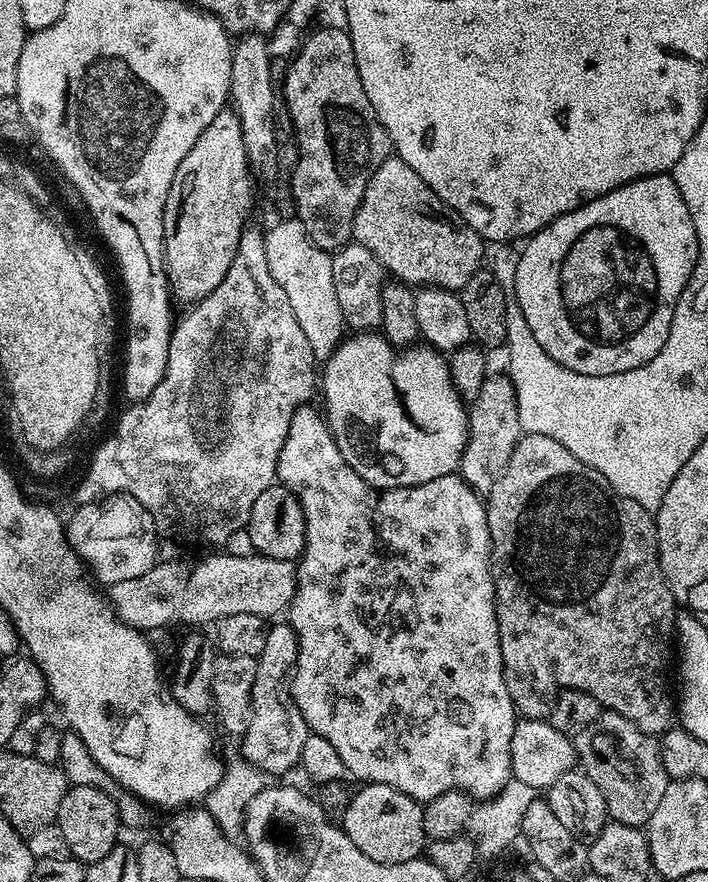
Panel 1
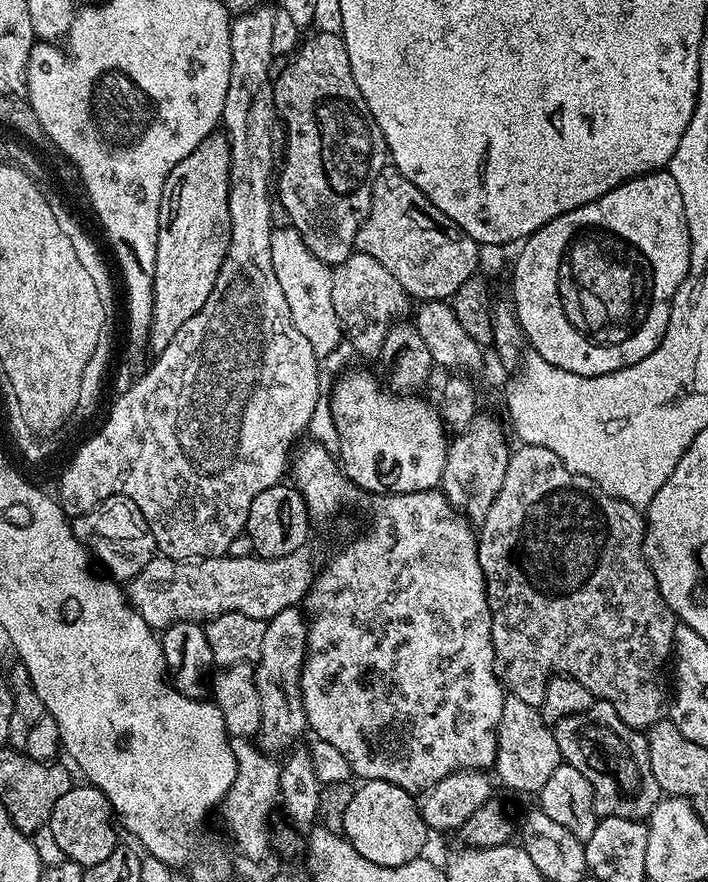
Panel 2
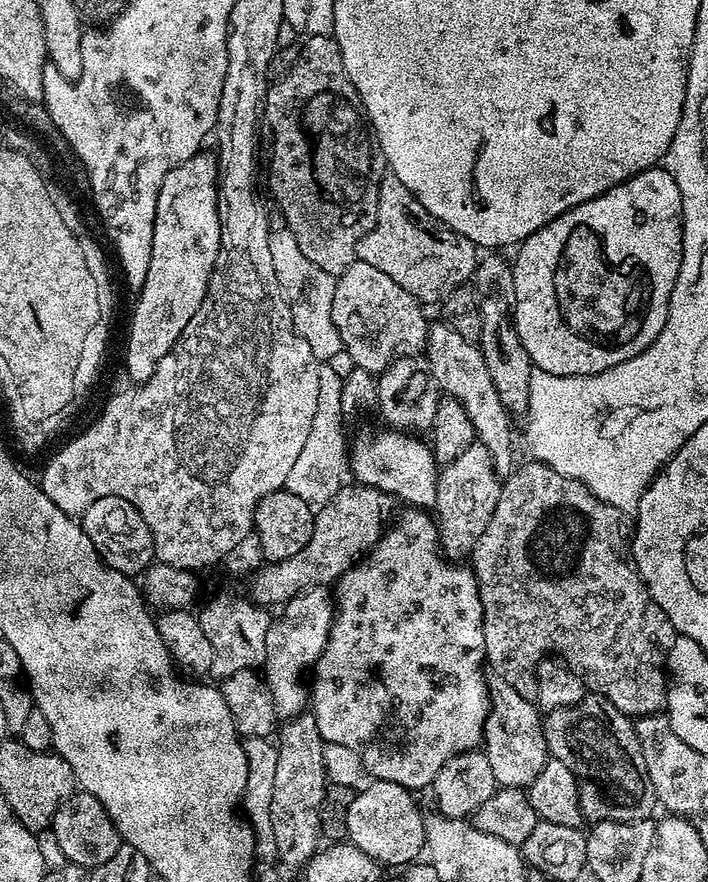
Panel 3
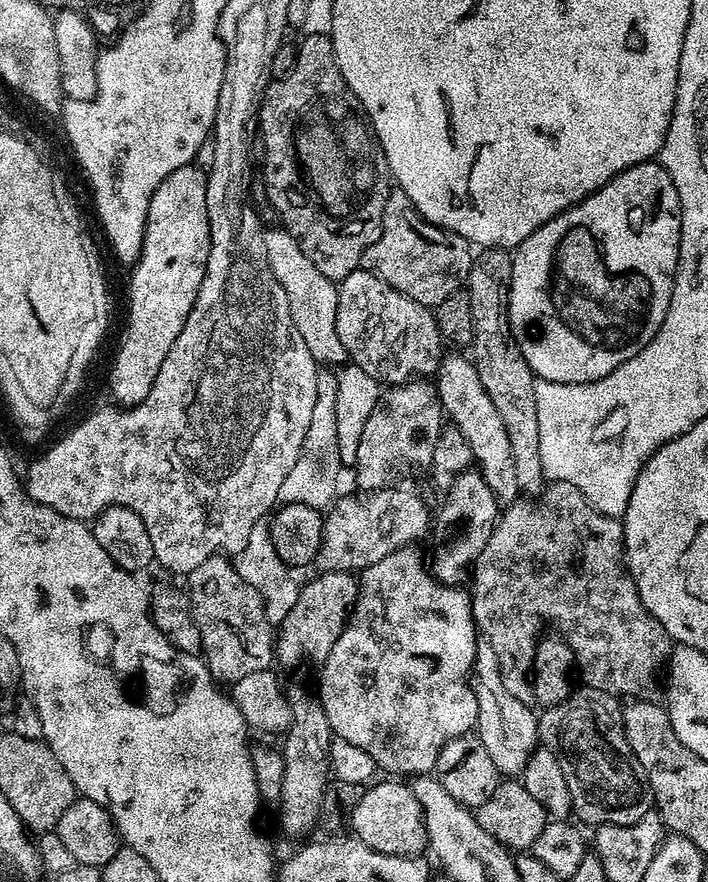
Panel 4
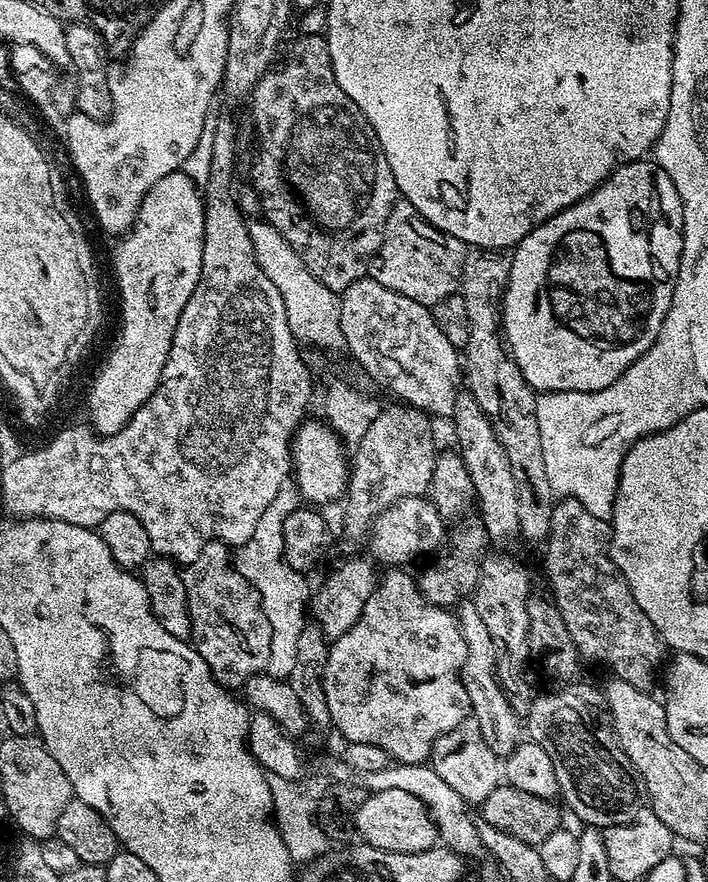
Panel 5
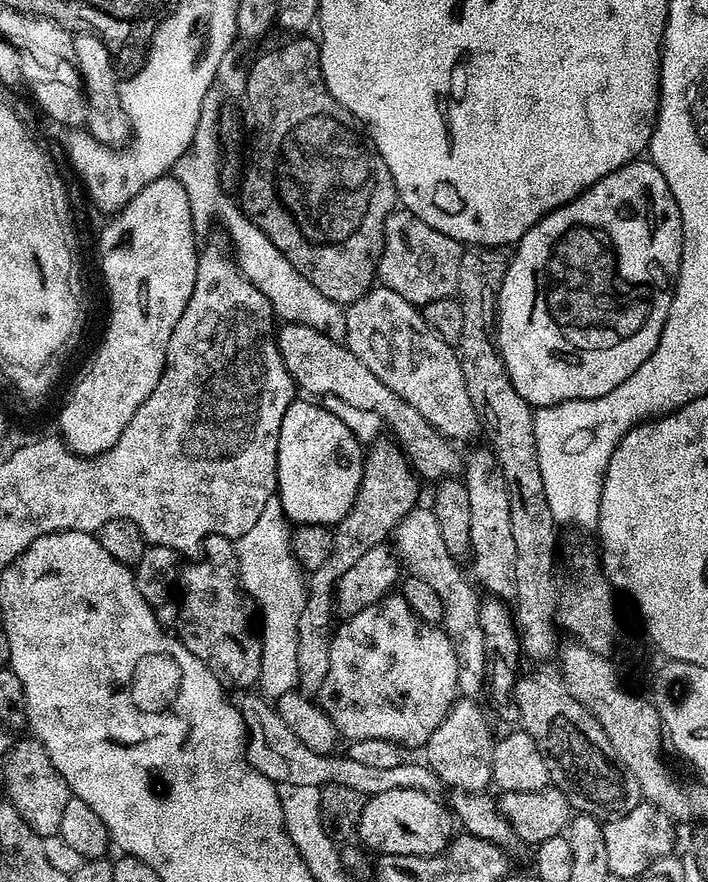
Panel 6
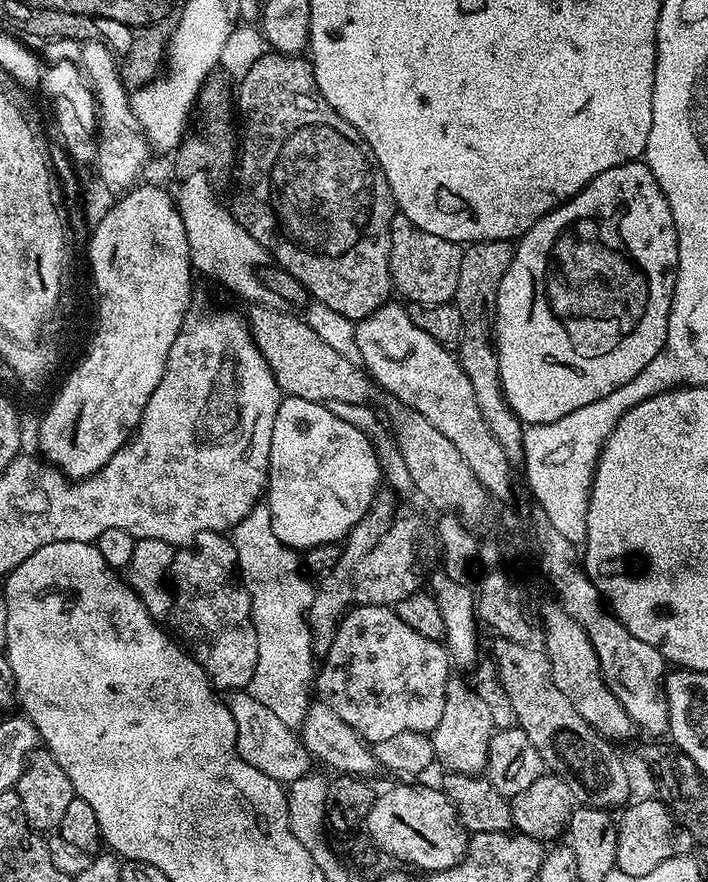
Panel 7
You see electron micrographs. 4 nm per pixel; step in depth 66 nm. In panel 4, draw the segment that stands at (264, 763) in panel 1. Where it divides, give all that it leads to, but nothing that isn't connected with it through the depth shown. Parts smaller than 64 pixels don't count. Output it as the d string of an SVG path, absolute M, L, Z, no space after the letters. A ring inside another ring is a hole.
M320 572L307 585L301 587L294 610L286 616L275 633L275 659L292 668L309 656L316 662L323 662L334 650L334 642L342 634L348 623L350 609L356 605L356 595L360 593L357 577L350 572Z

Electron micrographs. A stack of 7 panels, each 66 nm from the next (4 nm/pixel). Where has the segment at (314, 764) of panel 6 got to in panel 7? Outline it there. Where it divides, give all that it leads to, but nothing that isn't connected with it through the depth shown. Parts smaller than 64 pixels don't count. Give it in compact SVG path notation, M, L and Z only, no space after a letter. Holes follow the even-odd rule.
M236 690L229 696L232 697L227 697L226 703L236 727L236 751L243 760L285 786L310 772L314 760L308 755L297 729L286 726L286 722L282 722L282 718L276 717L270 709L262 706L262 702L258 702L251 691Z

